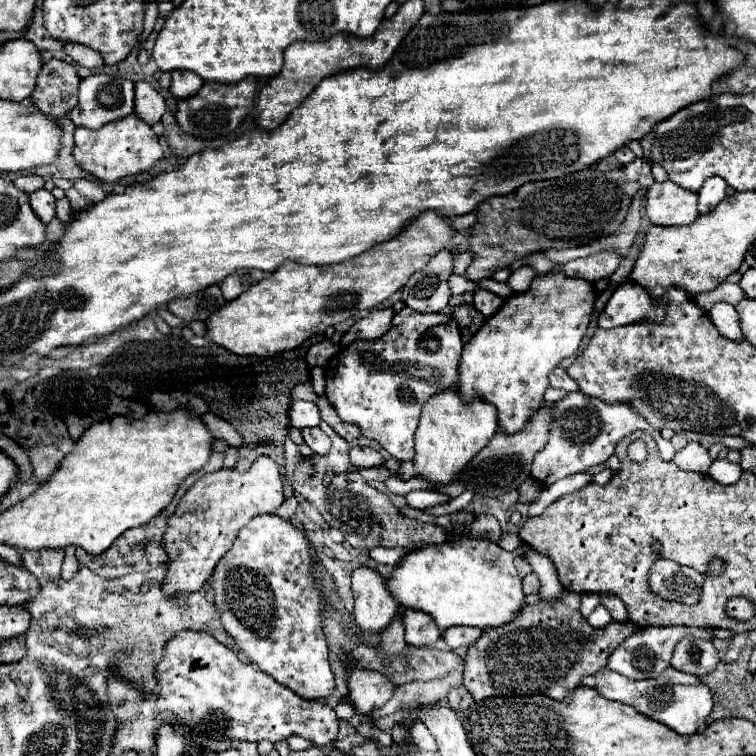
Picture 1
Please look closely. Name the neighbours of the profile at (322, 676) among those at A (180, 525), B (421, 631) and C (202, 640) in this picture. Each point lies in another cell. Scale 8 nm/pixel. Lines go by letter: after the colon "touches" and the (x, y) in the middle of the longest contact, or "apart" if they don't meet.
A: touches (235, 538)
B: apart
C: touches (277, 680)

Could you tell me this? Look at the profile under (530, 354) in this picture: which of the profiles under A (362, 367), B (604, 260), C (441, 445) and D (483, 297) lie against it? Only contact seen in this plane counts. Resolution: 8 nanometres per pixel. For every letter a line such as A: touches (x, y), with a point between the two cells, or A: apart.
A: touches (459, 363)
B: touches (575, 276)
C: touches (481, 399)
D: touches (497, 310)

